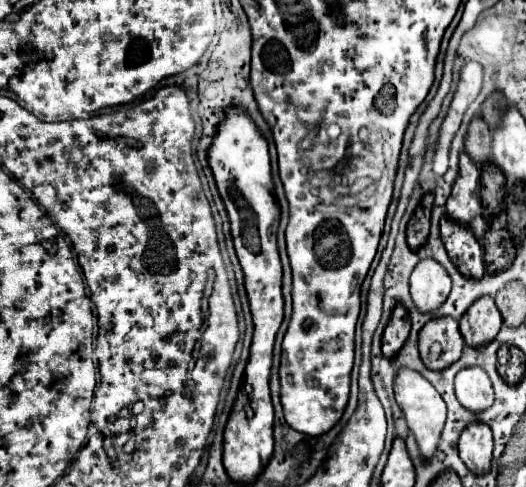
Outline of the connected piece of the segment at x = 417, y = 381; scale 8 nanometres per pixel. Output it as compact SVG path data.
M404 367L404 369L400 369L396 373L394 395L396 395L396 403L400 405L406 421L408 421L410 431L416 437L420 453L424 457L430 457L436 451L440 433L444 429L444 423L446 423L446 403L444 403L444 399L440 397L440 393L432 387L432 383L428 379L424 379L420 373L416 373L416 371L408 369L408 367Z

